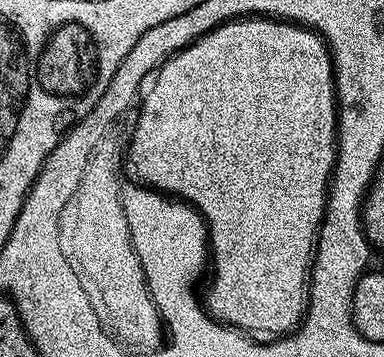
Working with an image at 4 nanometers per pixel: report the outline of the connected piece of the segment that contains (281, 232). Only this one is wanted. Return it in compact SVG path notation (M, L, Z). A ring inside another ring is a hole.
M245 17L217 27L214 32L215 39L216 51L208 51L207 38L197 39L183 51L177 51L155 72L138 104L140 116L136 119L136 128L132 131L132 144L129 145L128 151L126 147L126 159L130 164L131 174L143 186L192 204L207 220L210 267L211 270L216 270L212 288L208 291L208 303L206 299L206 307L212 318L249 336L263 337L271 341L293 334L306 314L312 261L320 234L320 222L324 219L332 168L336 166L336 77L328 44L315 31L300 25L273 21L268 17Z

